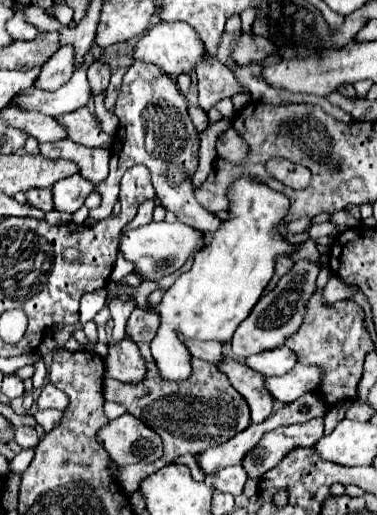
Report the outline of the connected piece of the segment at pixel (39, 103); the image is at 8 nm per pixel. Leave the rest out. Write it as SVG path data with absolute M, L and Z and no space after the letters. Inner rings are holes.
M81 68L71 76L67 84L63 84L55 92L37 90L35 86L31 86L27 92L19 96L21 96L21 102L25 102L25 110L37 110L49 116L61 116L87 106L89 98L93 96L93 90L87 82L85 68Z

